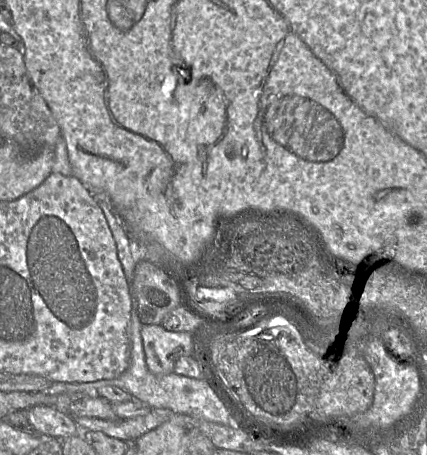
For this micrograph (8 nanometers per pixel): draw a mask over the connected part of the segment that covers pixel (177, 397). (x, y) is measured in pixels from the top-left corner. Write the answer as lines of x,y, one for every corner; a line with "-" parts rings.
132,301
132,310
131,310
131,316
130,316
130,321
128,324
128,338
129,338
129,342
130,342
130,364
129,367
118,377
113,378
113,379
105,379
105,380
98,380
95,382
88,382
88,383
64,383
64,382
54,382
52,383
52,385
46,390
46,391
39,391
39,392
47,392
49,394
73,394
73,393
83,393
87,396
98,396
97,395
97,390
103,386
117,386
119,388
121,388
122,390
128,392
129,394
132,395
133,399
139,400
141,402
144,402
146,404
148,404
152,409
170,409
176,413
181,413
181,414
185,414
185,415
189,415
192,417
196,417
199,419
203,419
206,421
210,421
210,422
215,422
218,424
222,424
222,425
229,425
229,413
228,410
226,409
225,405
223,404
222,400
217,396
217,394
215,393
215,391
212,389
212,387
209,385
209,383
205,380
205,379
195,379
195,378
190,378
190,377
186,377
184,375
178,375
175,373
170,373
170,374
153,374
152,372
149,371
147,364
146,364
146,360
145,360
145,354
144,354
144,349
143,349
143,343
142,343
142,337
141,337
141,328
142,328
143,324
140,322
138,314
136,309
134,308
134,302

